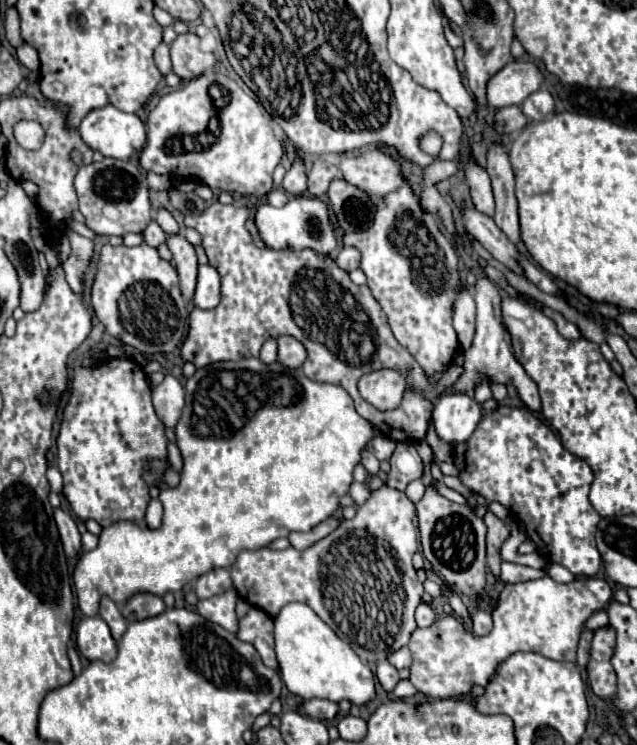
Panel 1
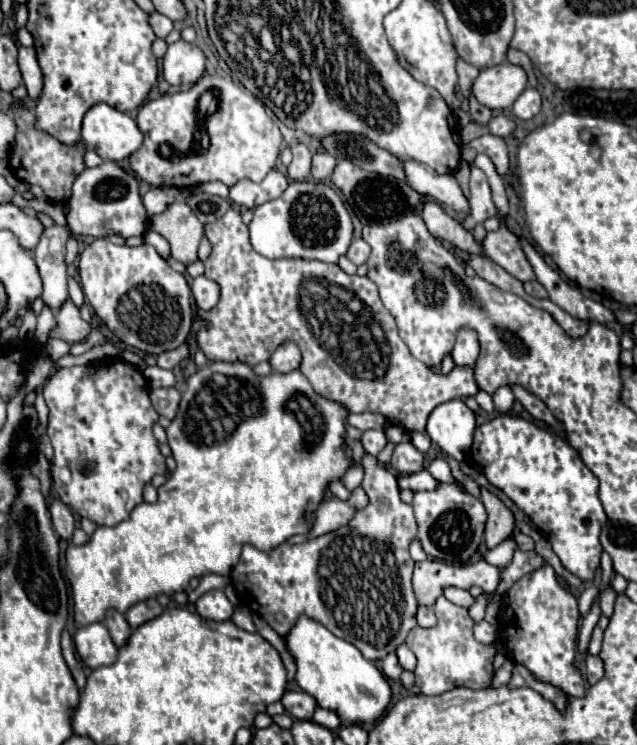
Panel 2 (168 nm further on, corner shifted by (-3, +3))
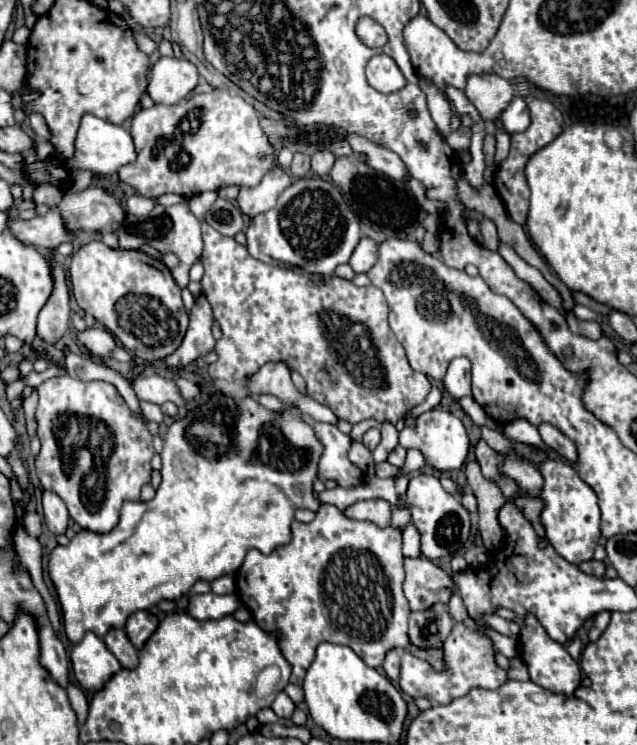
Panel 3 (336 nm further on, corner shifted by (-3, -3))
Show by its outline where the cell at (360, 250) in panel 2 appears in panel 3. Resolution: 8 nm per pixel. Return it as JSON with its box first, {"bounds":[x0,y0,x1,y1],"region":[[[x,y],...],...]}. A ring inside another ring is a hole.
{"bounds":[348,238,378,274],"region":[[[362,238],[348,264],[356,274],[366,273],[374,266],[376,260],[378,260],[378,242],[372,238]]]}

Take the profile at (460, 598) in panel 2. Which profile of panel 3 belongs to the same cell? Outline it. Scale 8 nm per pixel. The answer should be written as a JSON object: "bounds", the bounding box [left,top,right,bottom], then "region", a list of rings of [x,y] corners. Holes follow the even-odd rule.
{"bounds":[484,614,520,638],"region":[[[488,614],[486,618],[484,618],[496,632],[500,632],[500,634],[504,634],[504,636],[512,636],[512,638],[518,638],[518,634],[520,634],[520,626],[518,624],[514,624],[514,622],[508,622],[508,620],[504,620],[504,618],[500,618],[500,616],[494,616],[494,614]]]}

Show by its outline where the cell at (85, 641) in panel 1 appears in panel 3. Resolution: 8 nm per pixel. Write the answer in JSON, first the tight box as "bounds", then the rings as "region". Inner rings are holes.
{"bounds":[70,632,122,694],"region":[[[88,632],[82,642],[74,644],[70,662],[72,662],[72,672],[76,682],[82,686],[82,690],[90,694],[96,694],[98,690],[102,690],[102,686],[118,670],[122,670],[120,662],[106,648],[104,640],[92,632]]]}

